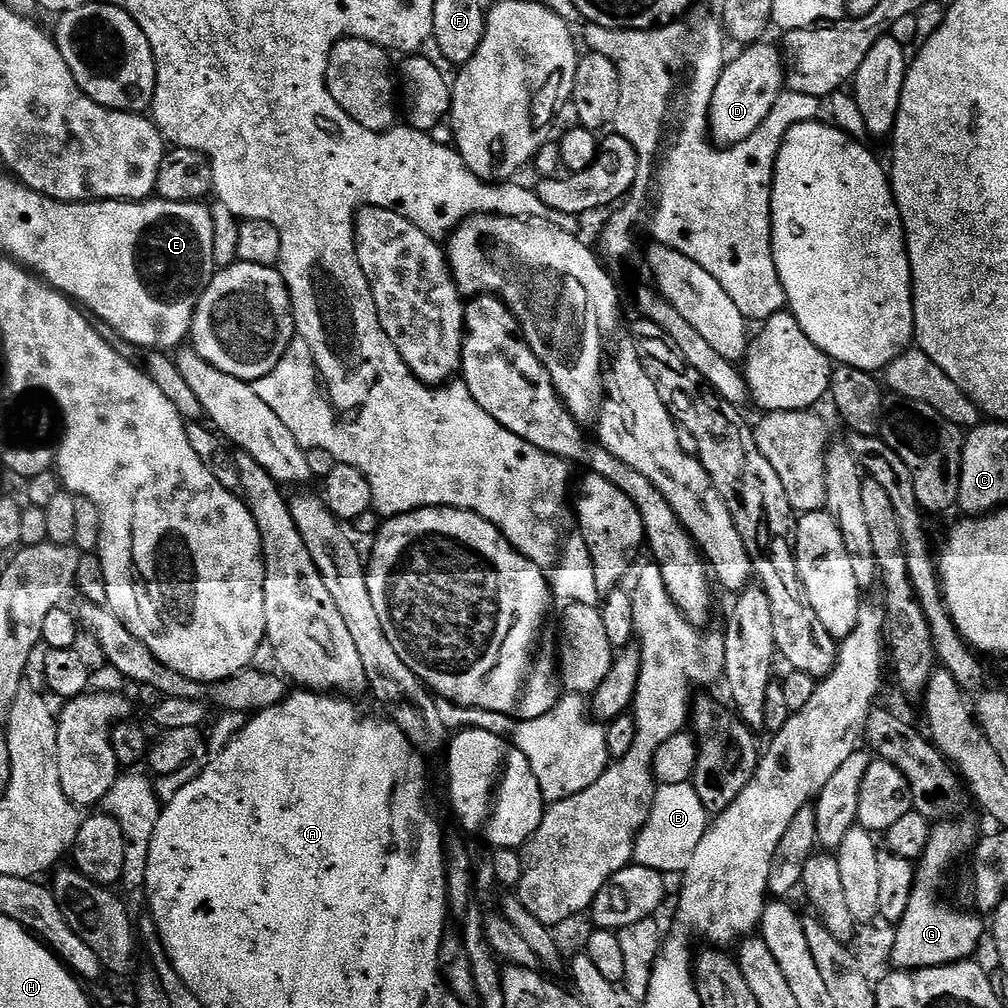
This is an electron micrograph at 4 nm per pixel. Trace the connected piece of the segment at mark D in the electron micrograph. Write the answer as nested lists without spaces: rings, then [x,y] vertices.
[[[769,42],[747,45],[741,56],[736,56],[724,65],[724,72],[718,78],[714,98],[708,115],[710,136],[717,145],[731,146],[750,138],[762,122],[774,110],[780,93],[786,88],[786,65],[781,49]]]

